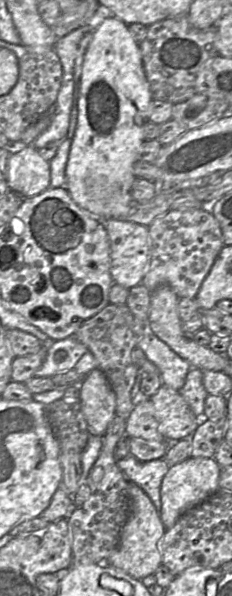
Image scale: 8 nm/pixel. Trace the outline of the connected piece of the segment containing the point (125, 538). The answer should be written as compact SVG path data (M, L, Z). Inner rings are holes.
M129 481L128 495L130 499L130 515L122 528L119 544L110 555L107 563L128 573L135 579L154 574L162 564L161 541L166 528L161 521L148 495L136 484Z

